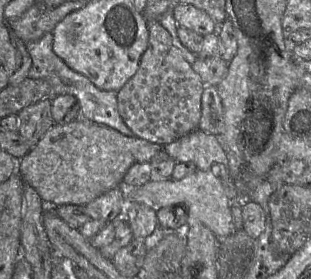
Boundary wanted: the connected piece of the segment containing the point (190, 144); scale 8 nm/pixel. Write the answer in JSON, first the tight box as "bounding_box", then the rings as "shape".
{"bounding_box":[163,128,230,188],"shape":[[[198,128],[176,141],[163,146],[163,149],[177,163],[193,162],[199,170],[212,171],[221,179],[225,188],[226,183],[230,182],[226,153],[219,144],[217,137],[213,134],[206,133]]]}

